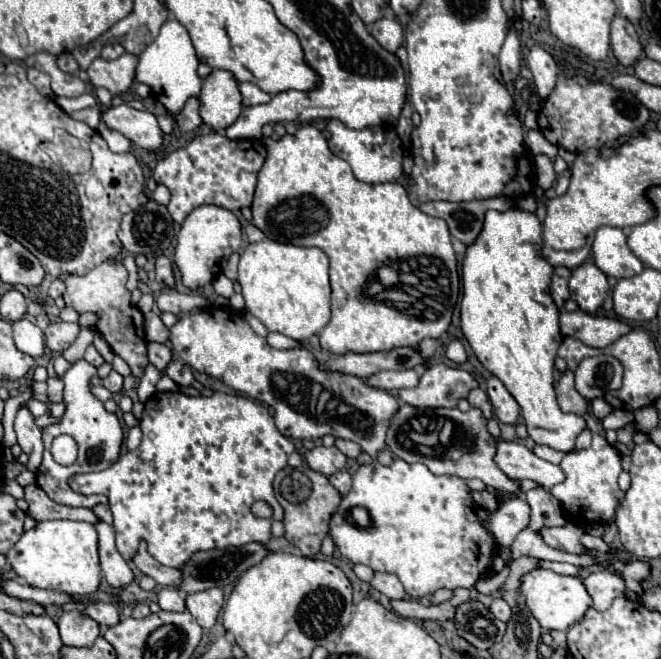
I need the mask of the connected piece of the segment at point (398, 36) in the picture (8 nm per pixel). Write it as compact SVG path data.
M382 17L378 19L376 23L372 23L368 27L370 35L390 53L396 53L396 49L402 45L404 41L404 29L402 25L396 21L396 19L388 19L388 17Z

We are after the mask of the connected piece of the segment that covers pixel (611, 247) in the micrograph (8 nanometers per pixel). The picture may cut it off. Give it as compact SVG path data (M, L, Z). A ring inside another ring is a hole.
M600 227L600 229L596 231L594 245L592 245L592 255L596 257L594 263L598 265L598 269L602 269L606 275L616 277L616 279L634 277L634 275L642 273L642 269L644 269L642 261L628 249L628 245L626 245L626 235L624 235L622 229L618 229L618 227Z

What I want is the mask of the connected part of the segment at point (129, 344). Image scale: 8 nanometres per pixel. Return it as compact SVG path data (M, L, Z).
M104 261L102 265L94 267L86 275L64 275L66 293L62 295L66 307L76 309L78 313L94 311L98 315L96 331L106 339L114 353L118 353L132 369L134 377L142 377L144 367L148 365L148 351L146 351L146 335L144 335L144 317L140 309L130 303L130 291L124 287L128 279L128 271L122 261Z

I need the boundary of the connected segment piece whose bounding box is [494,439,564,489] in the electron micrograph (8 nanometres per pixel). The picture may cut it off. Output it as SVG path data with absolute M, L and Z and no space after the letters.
M496 439L494 461L510 479L516 479L516 481L532 479L546 489L564 481L564 473L558 465L536 457L530 449L514 441L510 443L510 441Z

